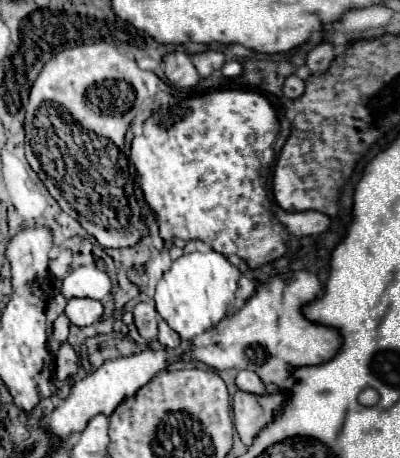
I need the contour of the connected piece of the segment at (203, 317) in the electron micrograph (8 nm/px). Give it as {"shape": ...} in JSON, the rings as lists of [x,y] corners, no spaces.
{"shape":[[[194,251],[194,253],[182,255],[172,263],[172,267],[156,283],[156,293],[154,293],[156,309],[160,317],[182,339],[190,341],[196,335],[212,329],[216,323],[220,323],[228,315],[234,303],[240,277],[241,272],[238,271],[238,267],[228,263],[228,259],[222,253]]]}

